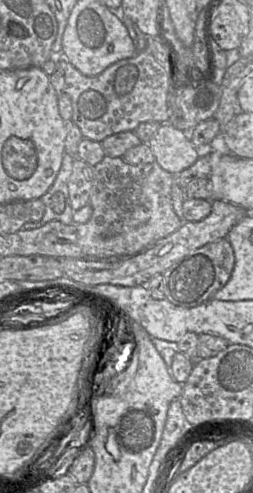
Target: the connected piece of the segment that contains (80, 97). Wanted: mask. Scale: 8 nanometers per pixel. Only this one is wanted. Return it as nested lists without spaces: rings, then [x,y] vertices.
[[[137,52],[133,57],[122,59],[105,69],[97,76],[88,77],[77,70],[64,55],[57,64],[65,78],[64,93],[72,102],[72,121],[79,127],[84,138],[102,142],[105,138],[125,131],[134,131],[140,123],[156,121],[161,124],[170,121],[169,94],[173,76],[165,70],[149,52]]]

